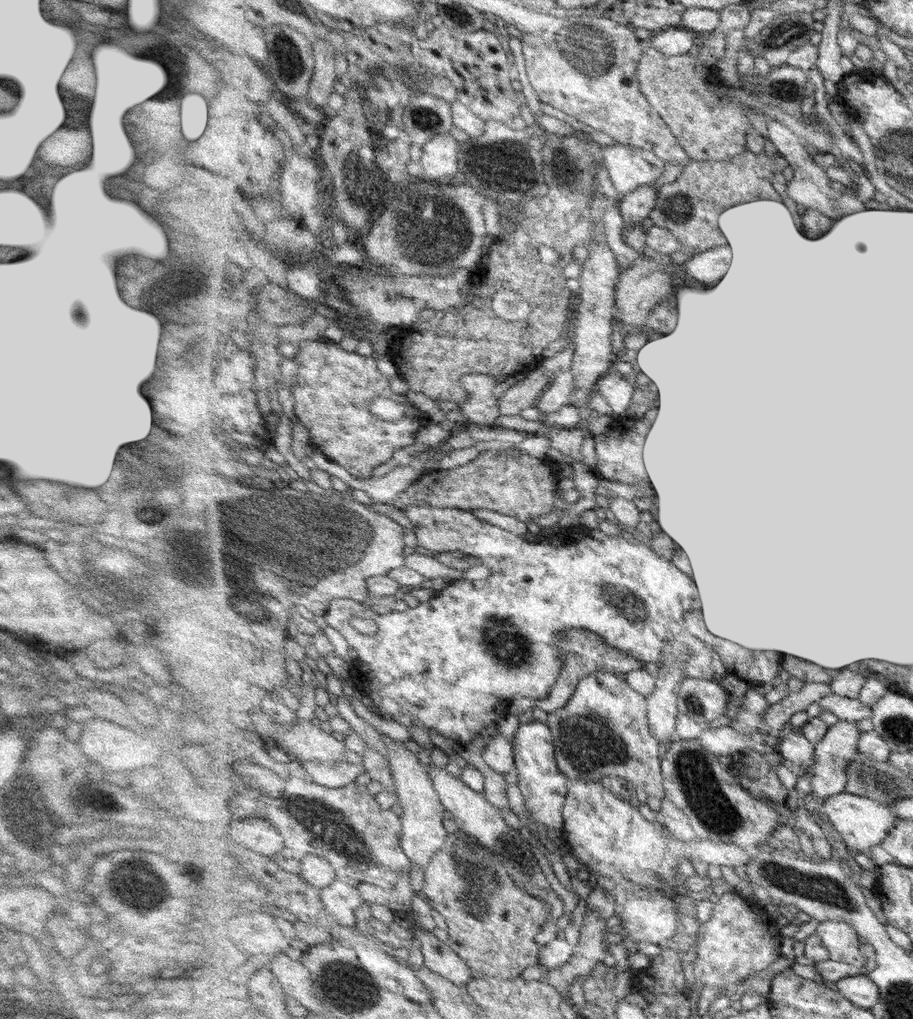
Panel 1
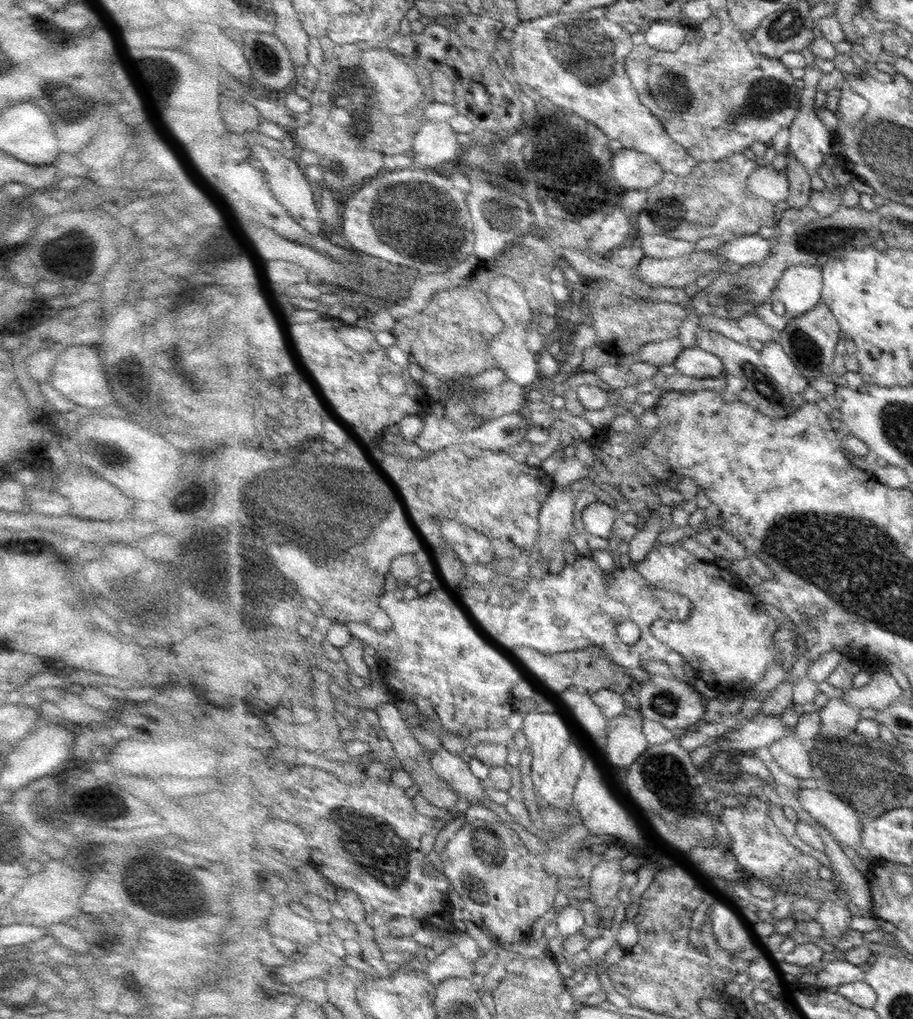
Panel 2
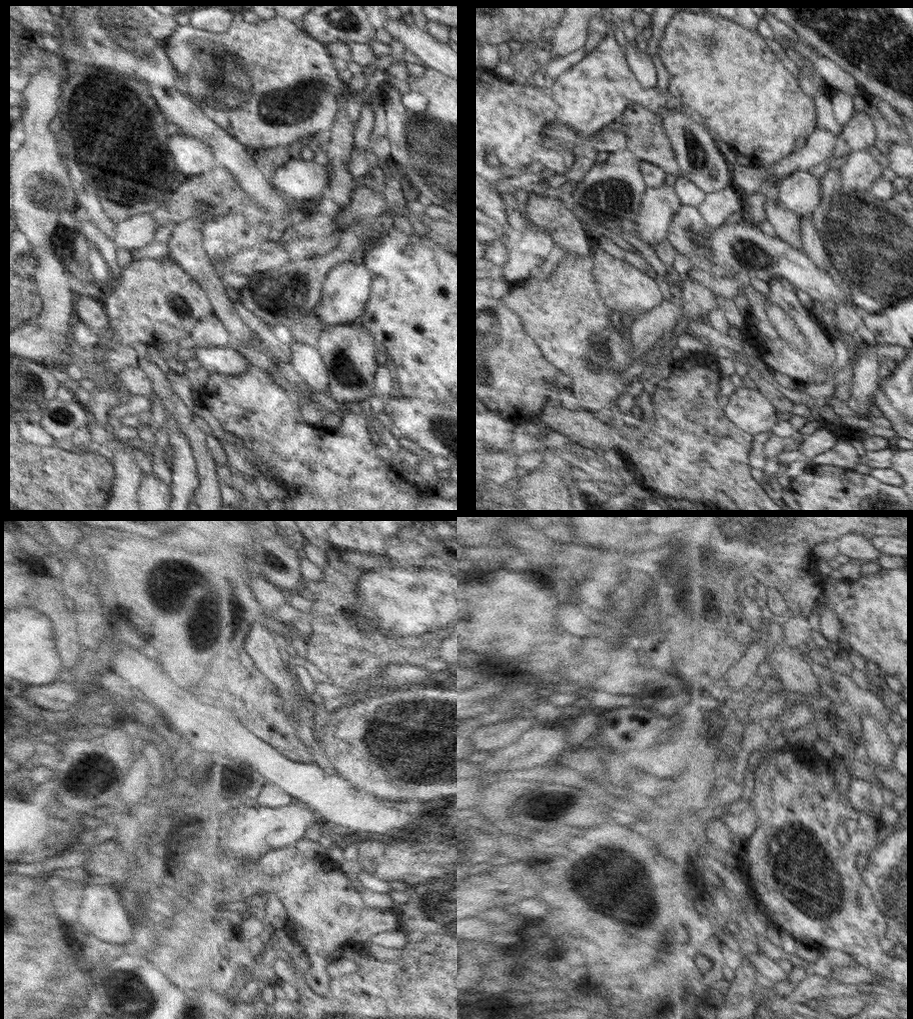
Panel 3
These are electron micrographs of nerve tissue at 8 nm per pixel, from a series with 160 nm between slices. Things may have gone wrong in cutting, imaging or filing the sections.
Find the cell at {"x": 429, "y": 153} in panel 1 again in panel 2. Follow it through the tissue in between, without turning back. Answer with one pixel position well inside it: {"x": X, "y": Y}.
{"x": 436, "y": 143}

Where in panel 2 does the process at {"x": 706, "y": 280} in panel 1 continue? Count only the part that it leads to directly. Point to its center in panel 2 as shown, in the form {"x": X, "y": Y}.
{"x": 751, "y": 250}

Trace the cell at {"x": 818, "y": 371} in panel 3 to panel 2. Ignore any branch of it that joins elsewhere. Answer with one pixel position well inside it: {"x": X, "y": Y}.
{"x": 764, "y": 851}

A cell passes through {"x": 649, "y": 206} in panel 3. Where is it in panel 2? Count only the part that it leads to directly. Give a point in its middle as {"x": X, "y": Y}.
{"x": 626, "y": 745}

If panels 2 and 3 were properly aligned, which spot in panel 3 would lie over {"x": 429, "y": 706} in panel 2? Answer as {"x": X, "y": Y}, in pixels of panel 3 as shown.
{"x": 864, "y": 681}

